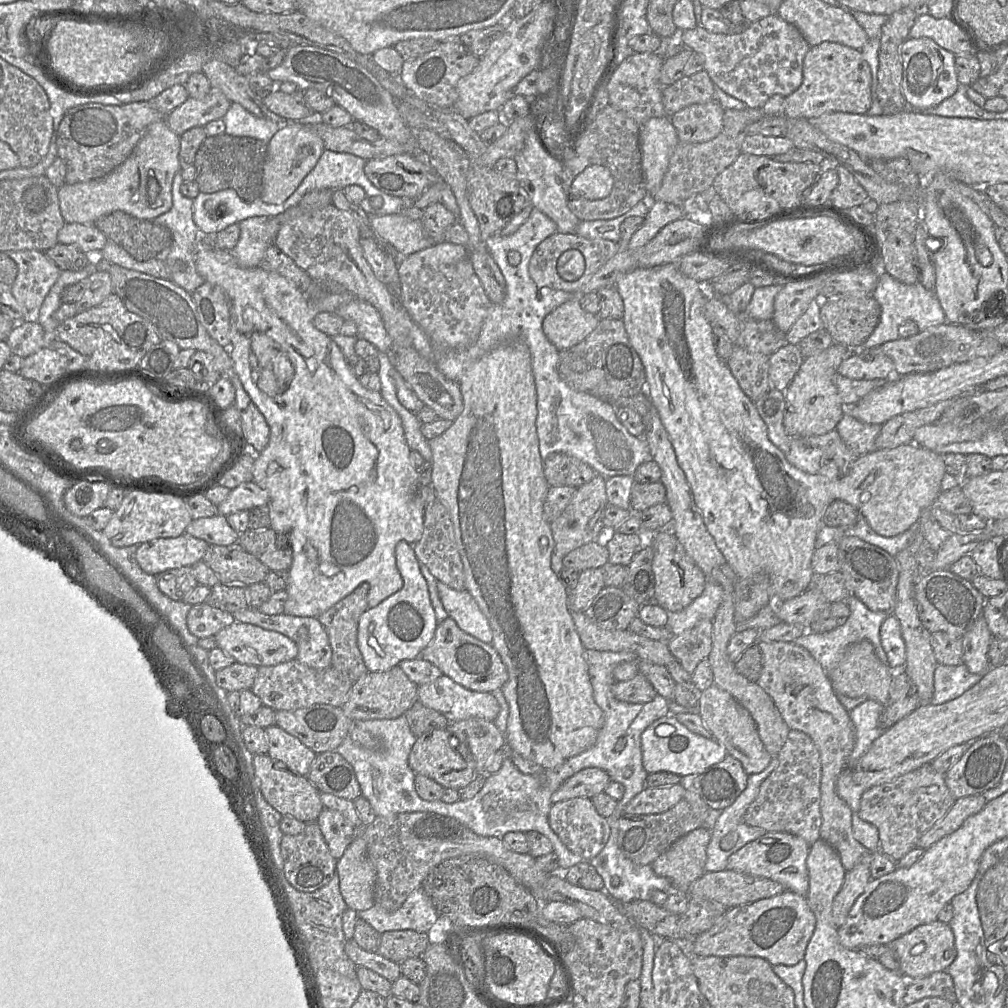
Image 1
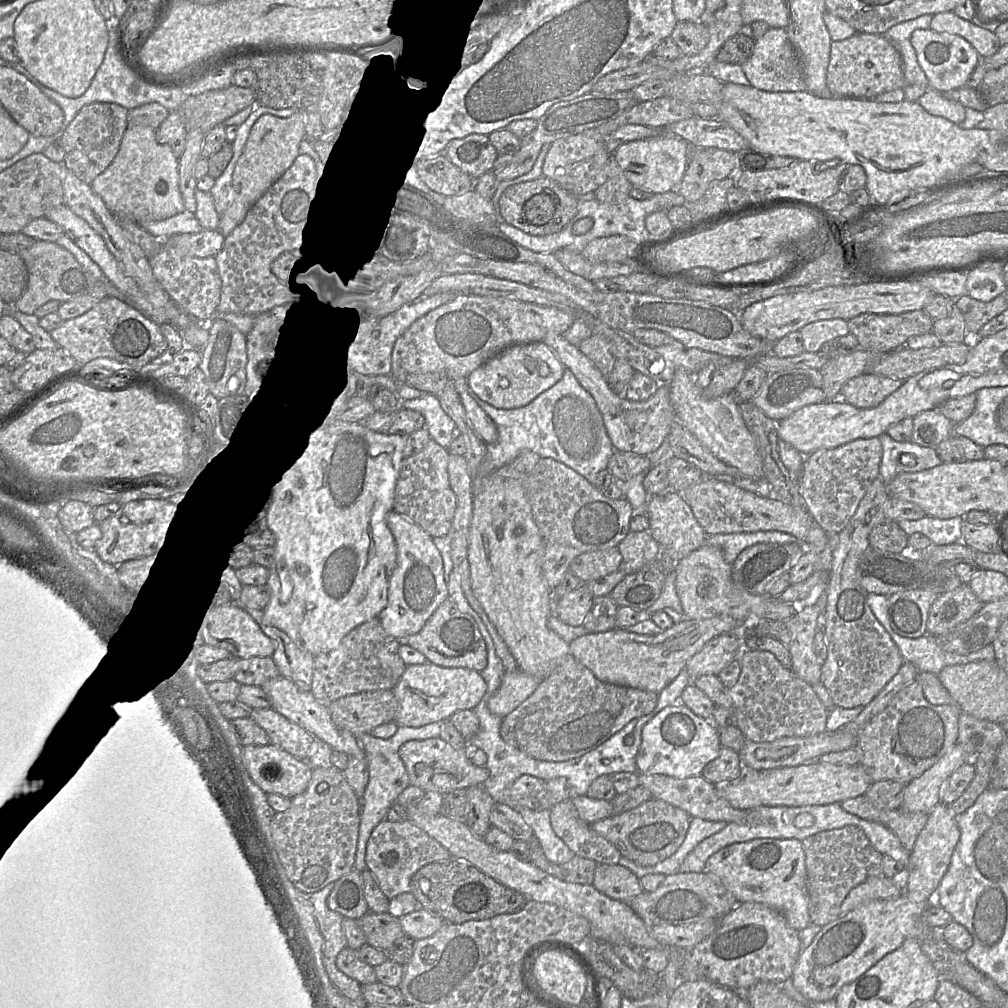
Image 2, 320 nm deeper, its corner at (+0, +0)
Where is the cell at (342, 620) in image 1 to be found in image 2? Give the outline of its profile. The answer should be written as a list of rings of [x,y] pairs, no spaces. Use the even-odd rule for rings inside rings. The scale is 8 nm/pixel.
[[[378,617],[352,629],[337,648],[314,657],[311,692],[322,704],[373,690],[392,690],[405,671],[399,655],[401,641],[383,629]]]

